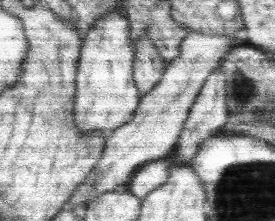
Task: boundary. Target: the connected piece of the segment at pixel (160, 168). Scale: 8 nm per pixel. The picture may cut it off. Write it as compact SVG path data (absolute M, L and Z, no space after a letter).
M170 158L146 162L137 170L134 170L125 188L135 197L143 199L145 195L159 189L169 179L169 167L171 167Z

